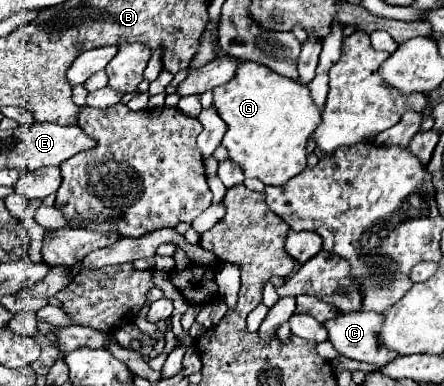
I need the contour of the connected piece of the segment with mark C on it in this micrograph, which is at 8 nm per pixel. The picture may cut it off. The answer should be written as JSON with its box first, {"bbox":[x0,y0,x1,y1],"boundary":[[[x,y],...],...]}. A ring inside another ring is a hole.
{"bbox":[325,313,397,365],"boundary":[[[337,313],[337,317],[325,321],[329,341],[339,351],[339,355],[373,363],[385,365],[385,361],[395,359],[397,353],[391,353],[379,345],[377,333],[381,329],[383,315],[377,313]]]}

